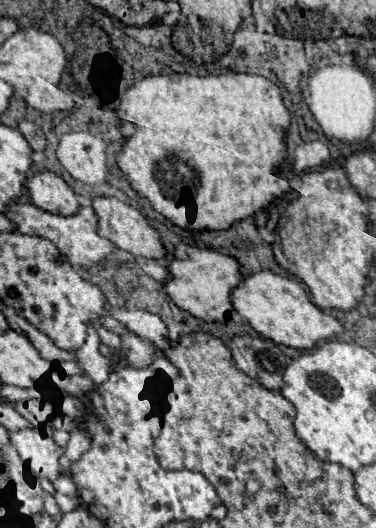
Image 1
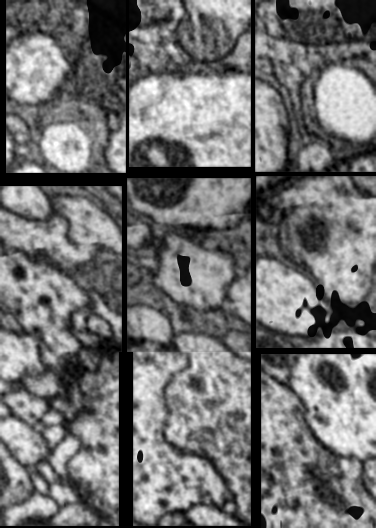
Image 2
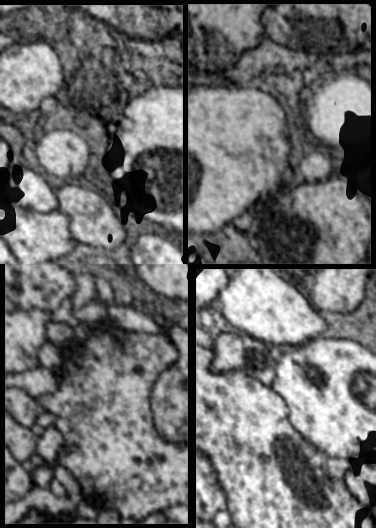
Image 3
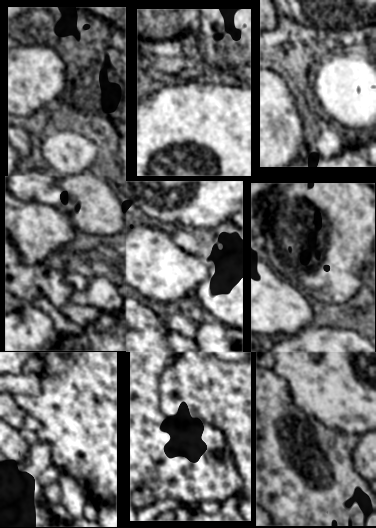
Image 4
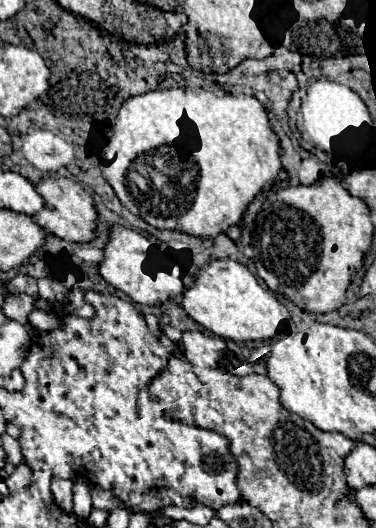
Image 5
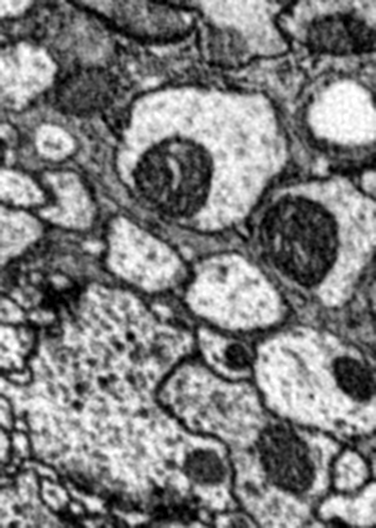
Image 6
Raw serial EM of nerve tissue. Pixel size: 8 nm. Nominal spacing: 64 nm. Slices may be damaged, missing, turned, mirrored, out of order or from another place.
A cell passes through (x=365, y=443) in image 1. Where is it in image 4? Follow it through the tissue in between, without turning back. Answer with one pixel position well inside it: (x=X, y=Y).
(x=341, y=371)

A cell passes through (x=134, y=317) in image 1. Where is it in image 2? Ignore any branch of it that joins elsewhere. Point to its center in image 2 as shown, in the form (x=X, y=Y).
(x=136, y=323)

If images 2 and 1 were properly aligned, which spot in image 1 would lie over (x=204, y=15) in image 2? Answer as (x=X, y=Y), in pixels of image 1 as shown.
(x=203, y=17)

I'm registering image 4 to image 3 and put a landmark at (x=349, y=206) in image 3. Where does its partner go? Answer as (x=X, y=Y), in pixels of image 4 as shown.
(x=354, y=196)

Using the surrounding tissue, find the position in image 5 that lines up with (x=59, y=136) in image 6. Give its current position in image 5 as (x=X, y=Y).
(x=48, y=141)

